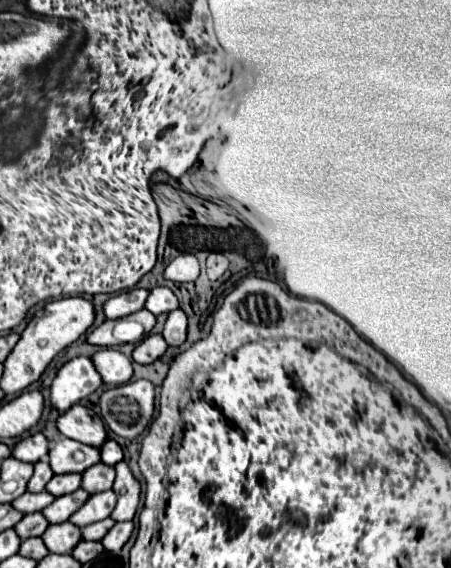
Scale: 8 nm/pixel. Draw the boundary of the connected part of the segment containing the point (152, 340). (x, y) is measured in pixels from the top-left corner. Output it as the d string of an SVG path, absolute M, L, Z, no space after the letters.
M148 335L146 339L142 339L136 345L132 357L134 357L134 361L148 365L148 363L154 363L156 359L160 359L166 353L166 349L168 349L168 343L164 341L162 335Z

